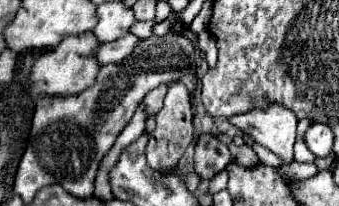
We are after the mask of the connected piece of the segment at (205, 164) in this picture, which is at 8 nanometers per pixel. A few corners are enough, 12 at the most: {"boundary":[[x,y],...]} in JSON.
{"boundary":[[202,133],[194,167],[202,179],[232,161],[228,145]]}

